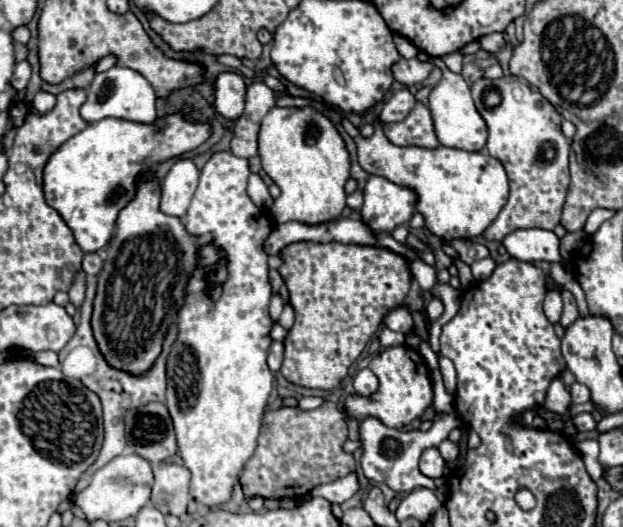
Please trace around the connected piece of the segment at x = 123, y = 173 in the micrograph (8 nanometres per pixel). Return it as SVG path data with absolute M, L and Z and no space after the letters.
M180 112L156 118L154 124L120 118L94 122L50 156L44 168L46 202L60 212L82 252L98 252L114 236L120 210L136 196L136 180L146 180L156 164L198 148L210 136L210 122L188 122Z

